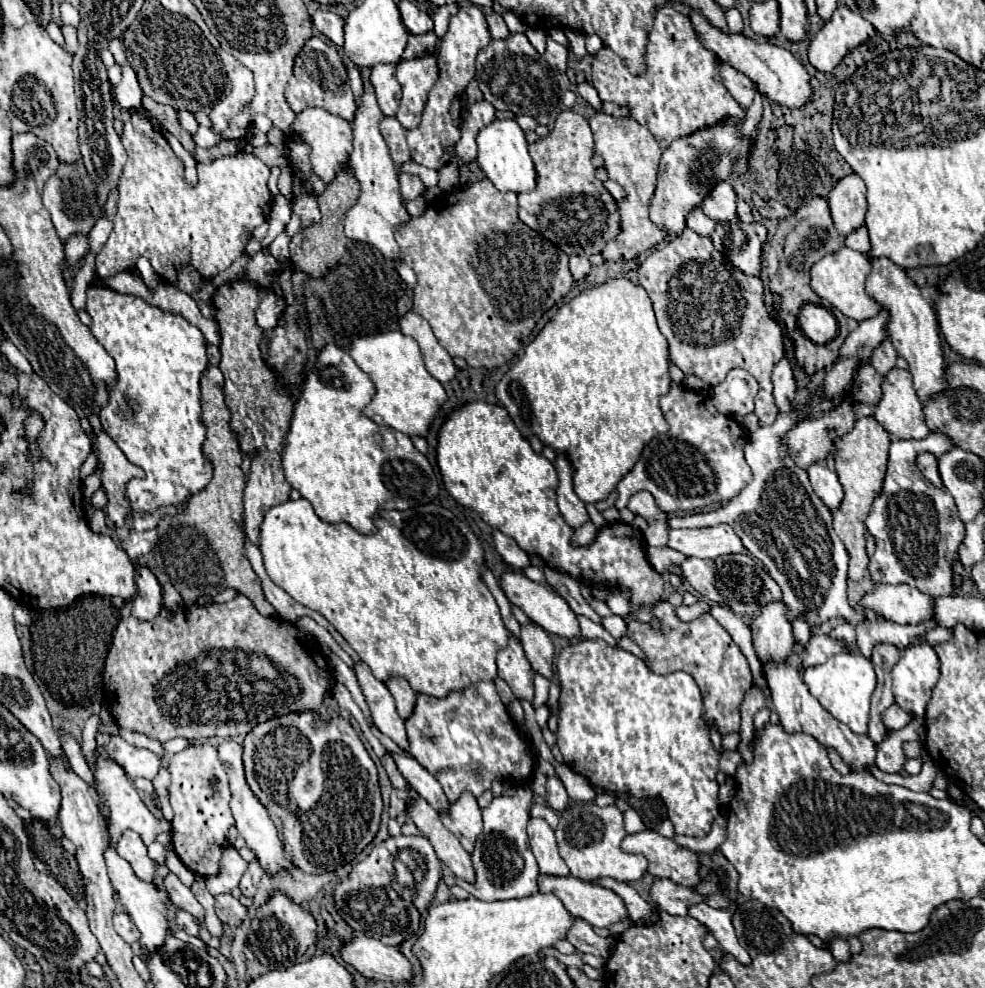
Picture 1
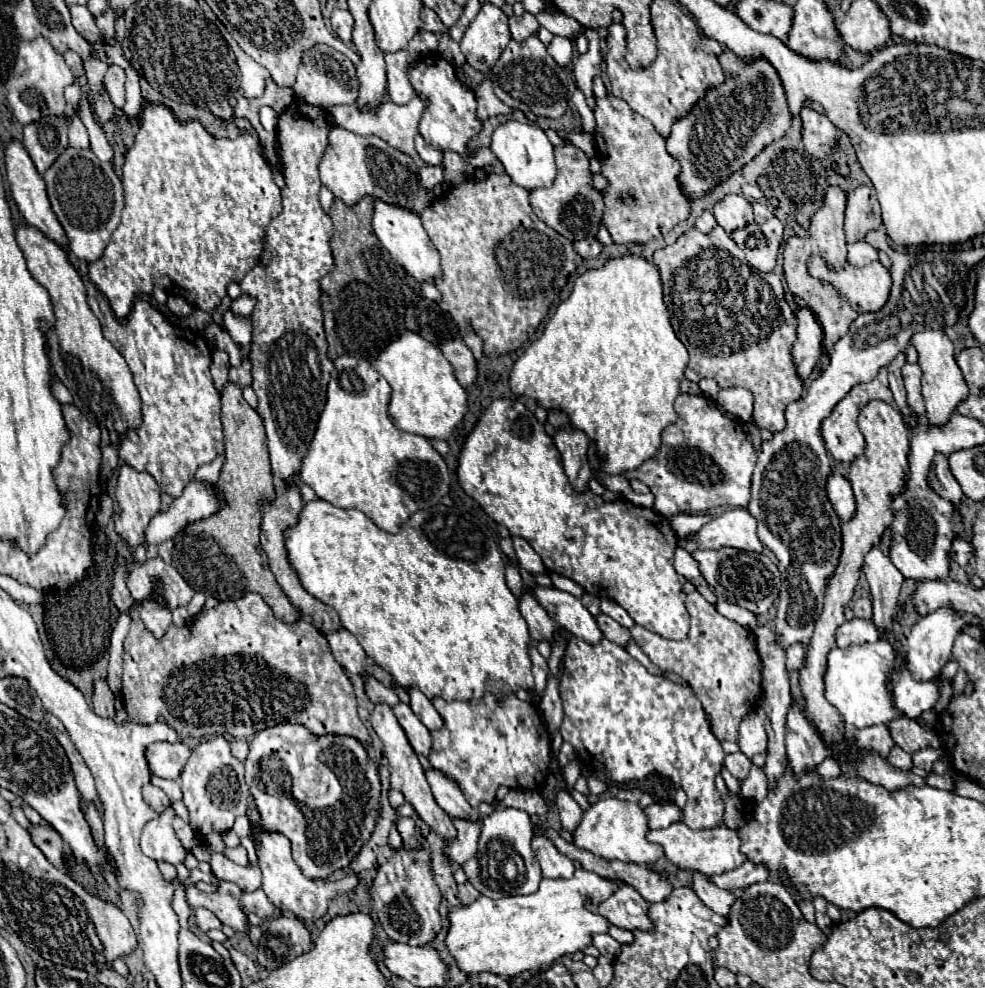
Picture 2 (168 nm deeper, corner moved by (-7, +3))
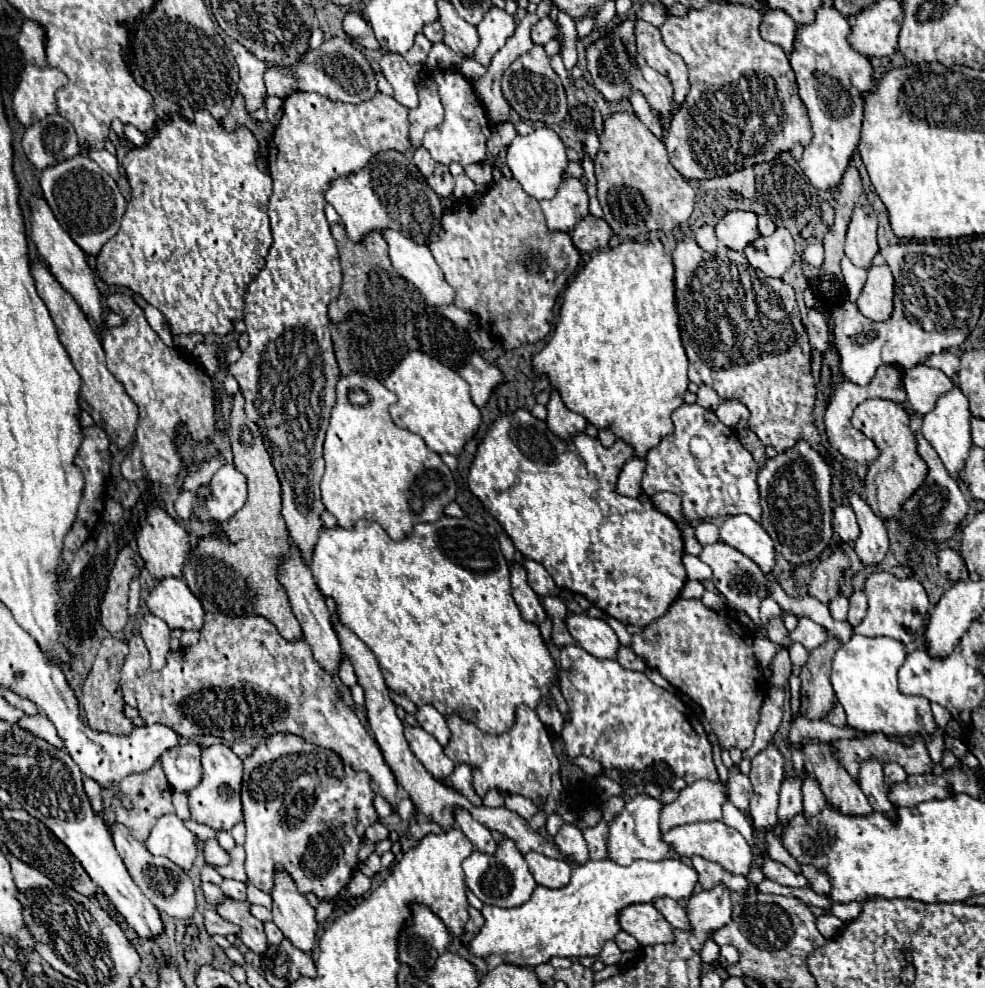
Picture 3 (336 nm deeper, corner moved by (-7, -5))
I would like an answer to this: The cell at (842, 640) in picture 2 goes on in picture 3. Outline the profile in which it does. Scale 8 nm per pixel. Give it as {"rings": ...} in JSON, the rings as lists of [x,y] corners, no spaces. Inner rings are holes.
{"rings":[[[875,570],[865,580],[865,594],[869,600],[865,620],[853,628],[853,632],[863,636],[889,636],[903,644],[911,644],[913,640],[923,636],[925,616],[929,610],[929,598],[923,584],[915,578],[899,580],[891,572]]]}

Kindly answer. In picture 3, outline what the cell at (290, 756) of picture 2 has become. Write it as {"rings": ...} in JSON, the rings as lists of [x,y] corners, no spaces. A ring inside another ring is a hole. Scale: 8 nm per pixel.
{"rings":[[[293,734],[271,736],[259,744],[243,764],[241,804],[247,826],[245,872],[249,882],[263,892],[267,888],[271,890],[275,870],[283,868],[301,894],[313,892],[319,900],[335,900],[339,892],[347,888],[359,864],[357,848],[365,828],[379,820],[373,808],[375,792],[371,790],[369,774],[351,768],[345,768],[343,774],[343,762],[335,752],[309,744]],[[333,820],[335,832],[327,826],[333,824]],[[335,836],[341,842],[335,840]],[[337,846],[343,848],[343,856],[335,856]],[[309,852],[313,852],[313,856]]]}

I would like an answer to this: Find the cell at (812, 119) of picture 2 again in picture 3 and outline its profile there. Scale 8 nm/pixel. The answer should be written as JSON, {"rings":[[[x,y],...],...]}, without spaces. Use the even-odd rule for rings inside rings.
{"rings":[[[821,6],[813,24],[799,26],[795,52],[789,54],[789,62],[797,74],[799,96],[809,110],[813,126],[813,140],[805,148],[799,166],[815,188],[831,192],[839,190],[847,162],[859,144],[865,104],[863,92],[877,88],[869,58],[851,48],[849,34],[847,16],[833,6]]]}

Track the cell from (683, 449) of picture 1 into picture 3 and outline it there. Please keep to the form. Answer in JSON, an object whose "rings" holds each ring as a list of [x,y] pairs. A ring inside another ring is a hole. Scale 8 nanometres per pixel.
{"rings":[[[683,404],[673,414],[675,432],[665,436],[645,456],[647,466],[643,474],[643,492],[653,496],[657,492],[675,492],[683,502],[683,516],[687,520],[705,520],[731,514],[749,514],[753,520],[761,520],[759,488],[757,488],[757,464],[749,450],[743,448],[737,434],[719,422],[715,412],[701,408],[699,404]]]}

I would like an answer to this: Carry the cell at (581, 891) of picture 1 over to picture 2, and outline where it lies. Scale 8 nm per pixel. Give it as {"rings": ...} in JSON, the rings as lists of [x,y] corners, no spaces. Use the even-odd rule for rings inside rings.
{"rings":[[[621,884],[613,896],[603,900],[601,904],[593,904],[589,900],[589,910],[605,916],[613,926],[627,930],[651,930],[651,922],[647,918],[649,902],[645,902],[631,886]]]}

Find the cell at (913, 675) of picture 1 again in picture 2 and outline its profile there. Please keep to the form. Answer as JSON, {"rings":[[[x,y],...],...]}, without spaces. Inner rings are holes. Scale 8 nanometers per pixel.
{"rings":[[[941,608],[933,614],[927,614],[919,618],[919,622],[913,626],[909,634],[909,646],[907,646],[907,668],[913,672],[913,680],[937,680],[943,666],[947,664],[953,648],[955,636],[961,632],[965,622],[957,616],[951,608]]]}

